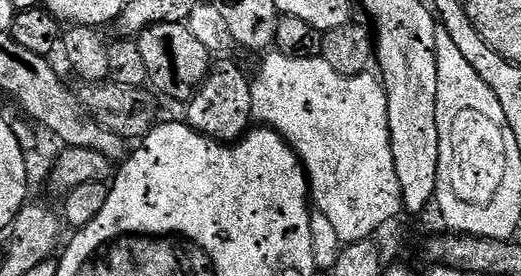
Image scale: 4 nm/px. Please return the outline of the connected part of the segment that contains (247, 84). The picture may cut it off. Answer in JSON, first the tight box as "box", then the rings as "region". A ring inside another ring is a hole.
{"box":[185,58,253,142],"region":[[[219,58],[212,63],[211,71],[203,80],[202,86],[197,89],[186,105],[187,116],[185,122],[202,136],[220,142],[234,142],[240,136],[247,135],[253,121],[253,94],[251,93],[251,80],[246,76],[231,58]]]}

